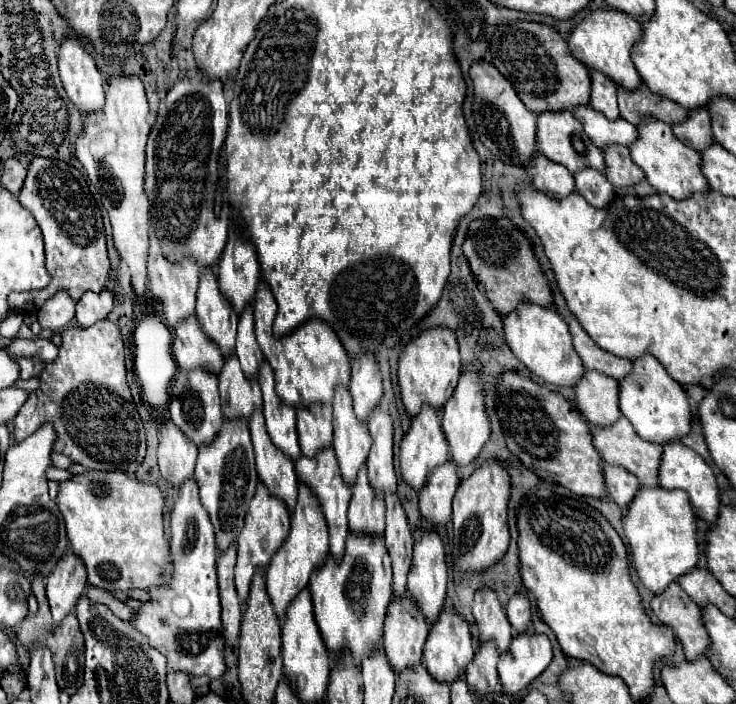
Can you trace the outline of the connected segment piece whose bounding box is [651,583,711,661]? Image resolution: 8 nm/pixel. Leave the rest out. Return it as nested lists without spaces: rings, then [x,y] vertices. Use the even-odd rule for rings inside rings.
[[[673,583],[673,587],[665,591],[665,595],[655,595],[651,609],[663,625],[671,627],[677,633],[689,661],[709,651],[711,639],[703,625],[701,607],[693,599],[689,599],[679,583]]]

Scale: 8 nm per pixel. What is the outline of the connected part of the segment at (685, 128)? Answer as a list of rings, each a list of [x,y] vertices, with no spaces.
[[[695,109],[689,111],[689,117],[685,123],[673,125],[673,133],[681,143],[695,151],[705,151],[709,145],[715,143],[713,131],[711,131],[711,115],[707,109]]]

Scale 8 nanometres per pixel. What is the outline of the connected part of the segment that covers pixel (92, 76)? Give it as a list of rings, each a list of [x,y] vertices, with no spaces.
[[[77,35],[65,37],[59,43],[59,73],[69,99],[85,115],[99,111],[105,103],[103,75],[99,73],[93,55]]]

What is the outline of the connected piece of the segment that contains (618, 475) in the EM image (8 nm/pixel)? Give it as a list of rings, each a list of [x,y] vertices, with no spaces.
[[[605,465],[605,483],[607,483],[609,497],[621,509],[629,507],[641,489],[641,483],[635,475],[631,475],[629,471],[625,471],[621,467],[613,467],[613,465]]]

